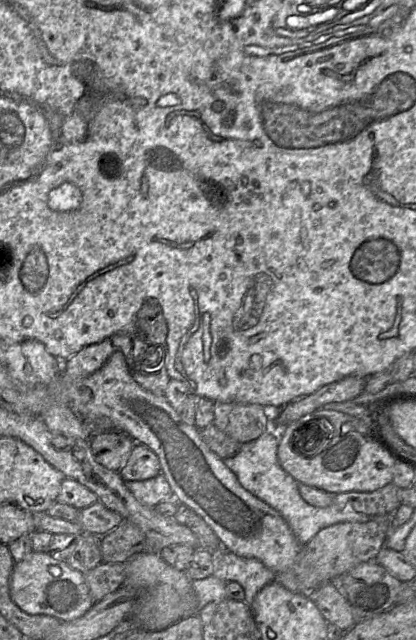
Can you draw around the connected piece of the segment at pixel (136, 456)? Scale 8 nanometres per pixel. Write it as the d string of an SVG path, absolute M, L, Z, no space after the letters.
M136 442L119 473L124 481L142 481L161 474L161 465L154 451Z

